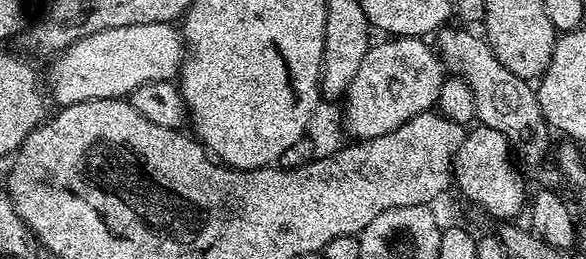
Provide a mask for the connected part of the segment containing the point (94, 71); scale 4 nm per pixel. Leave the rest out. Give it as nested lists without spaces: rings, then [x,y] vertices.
[[[154,23],[153,25],[121,25],[117,29],[101,29],[101,33],[89,33],[89,37],[81,37],[73,45],[69,45],[65,51],[60,51],[54,56],[55,59],[51,63],[51,68],[48,69],[47,75],[45,71],[45,83],[48,88],[55,90],[56,104],[59,107],[68,107],[74,103],[81,101],[93,101],[94,99],[121,99],[130,96],[131,92],[138,89],[146,83],[155,81],[171,81],[178,76],[179,71],[183,68],[183,60],[185,58],[185,44],[178,26],[170,23]]]

